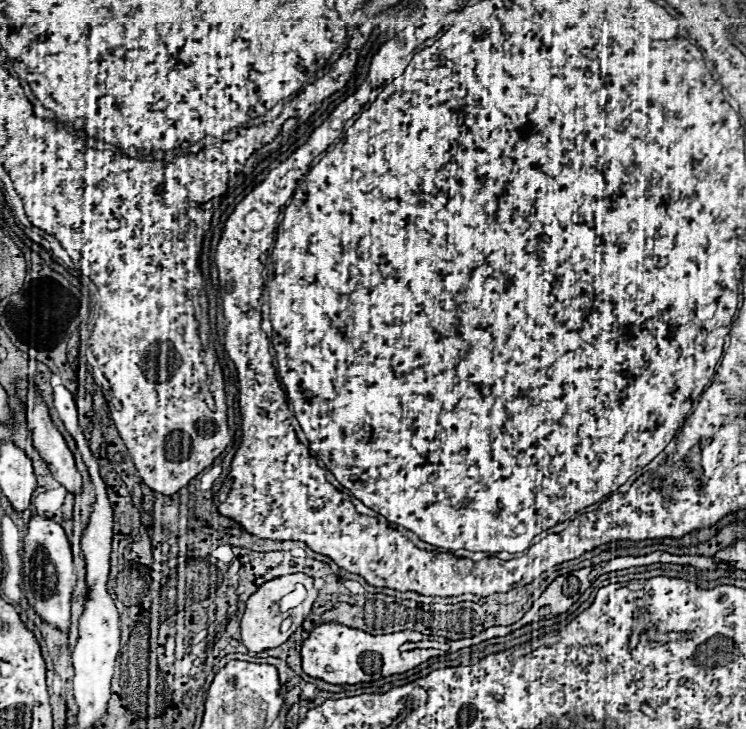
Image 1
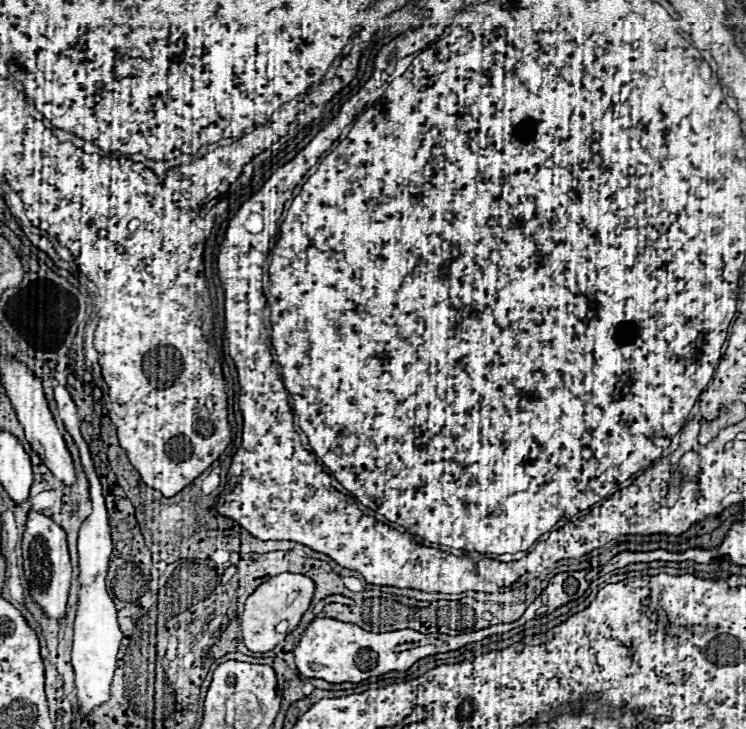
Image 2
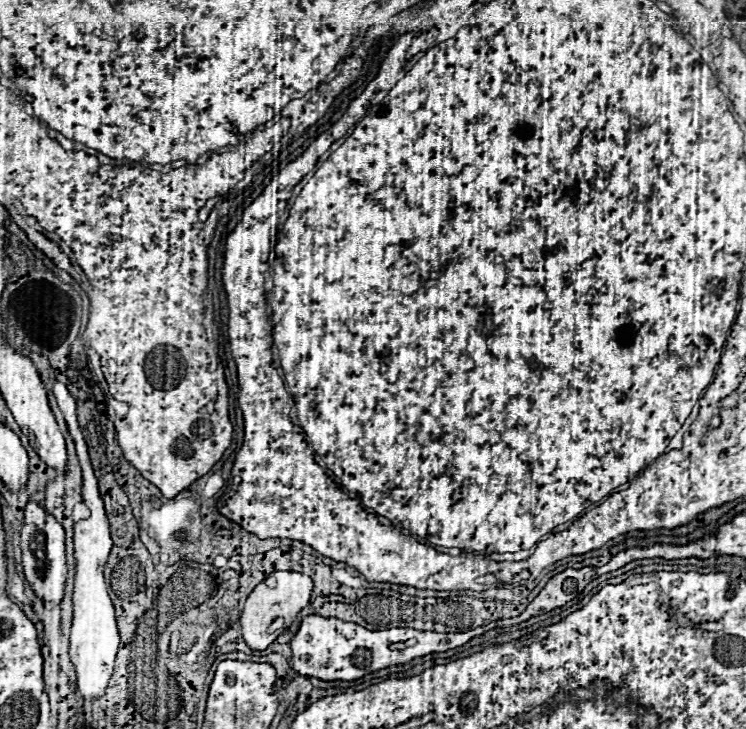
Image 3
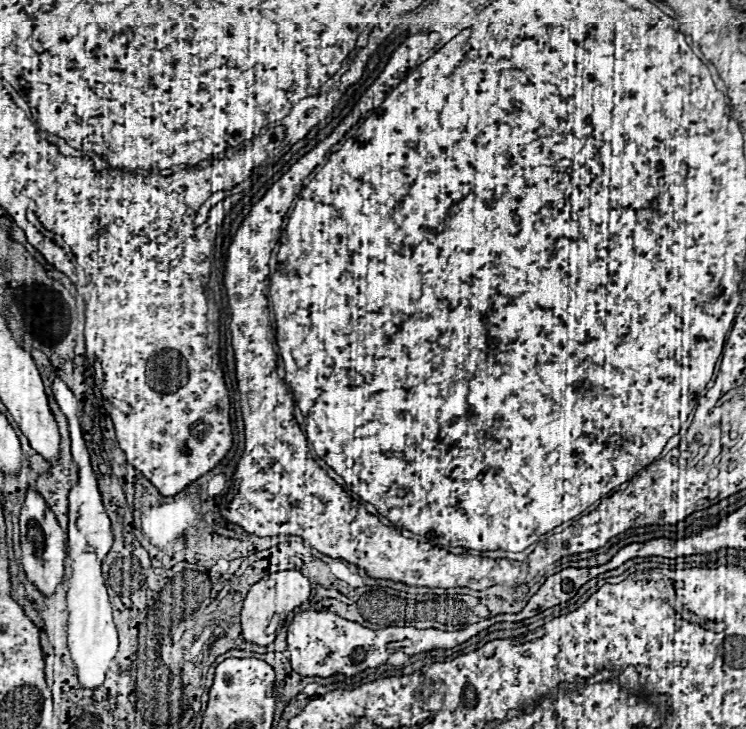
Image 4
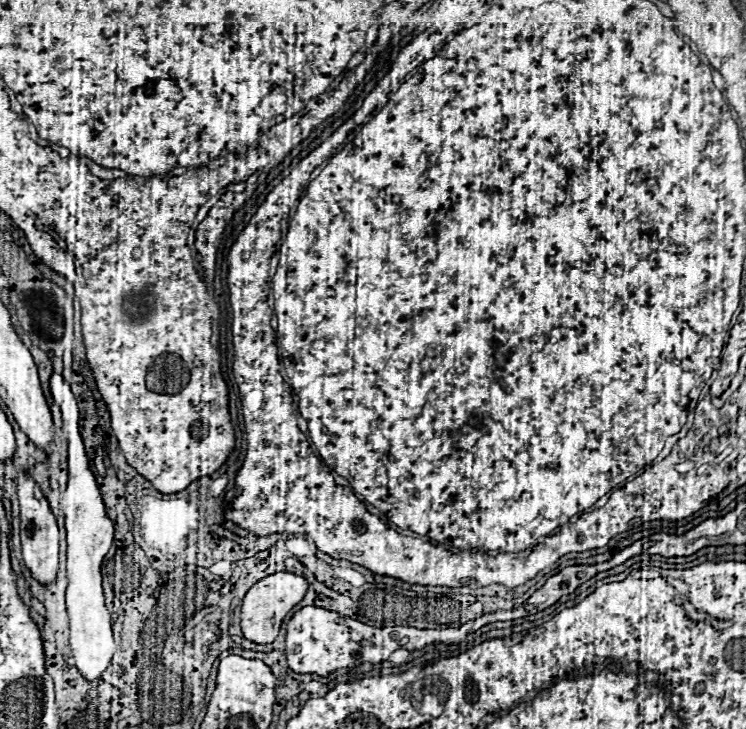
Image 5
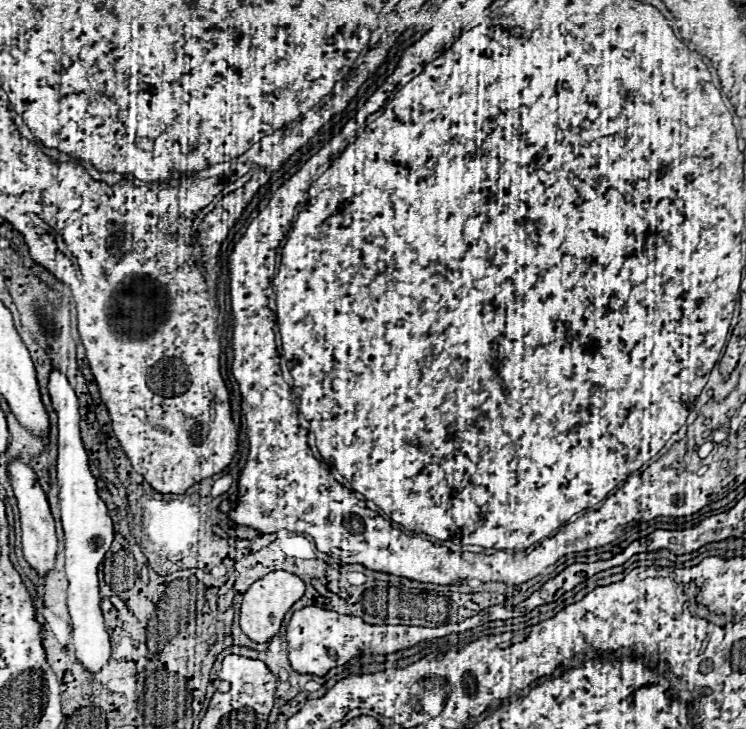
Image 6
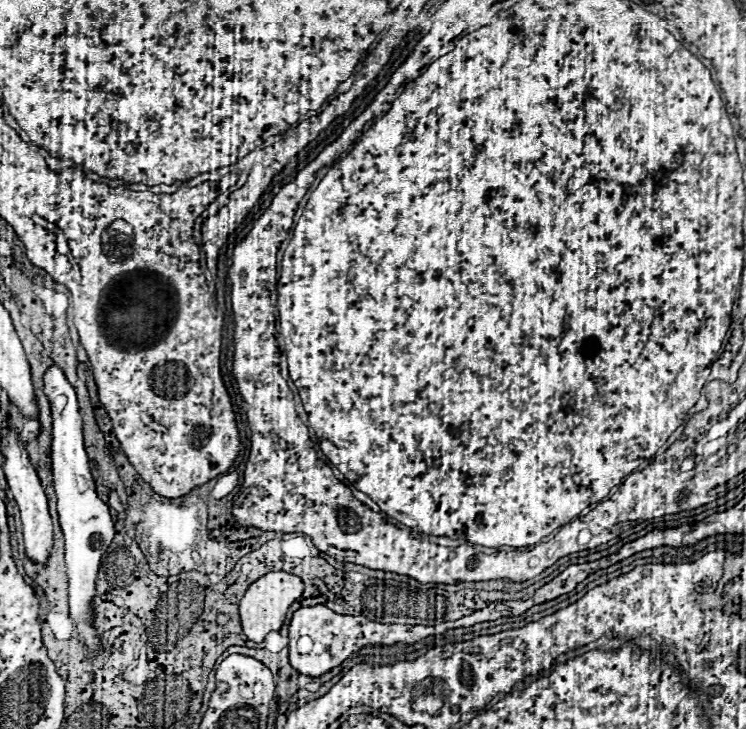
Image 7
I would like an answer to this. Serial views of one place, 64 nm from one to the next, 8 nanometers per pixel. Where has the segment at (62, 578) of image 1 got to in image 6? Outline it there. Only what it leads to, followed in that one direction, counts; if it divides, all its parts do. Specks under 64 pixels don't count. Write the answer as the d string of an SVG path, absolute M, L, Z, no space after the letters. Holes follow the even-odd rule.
M12 458L8 464L8 476L10 476L10 484L14 490L14 496L18 500L18 508L20 508L20 522L22 522L22 548L24 548L24 558L28 560L28 564L38 572L38 574L48 574L54 568L54 558L56 558L56 548L58 548L58 540L56 540L56 530L54 530L54 518L50 514L48 508L48 500L44 490L40 488L34 470L22 462L20 458Z

